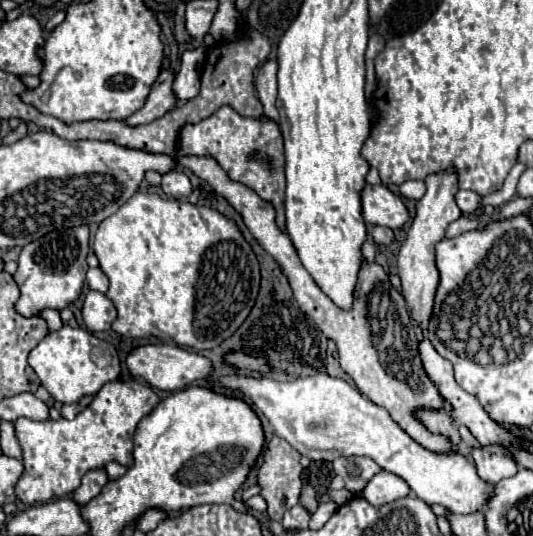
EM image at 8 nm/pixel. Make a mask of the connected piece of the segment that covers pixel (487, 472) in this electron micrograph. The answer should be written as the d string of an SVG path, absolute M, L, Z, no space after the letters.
M473 449L471 453L477 473L483 481L487 483L497 483L505 477L513 477L517 473L517 463L513 461L513 457L507 455L493 455L489 451L481 451L481 449Z

